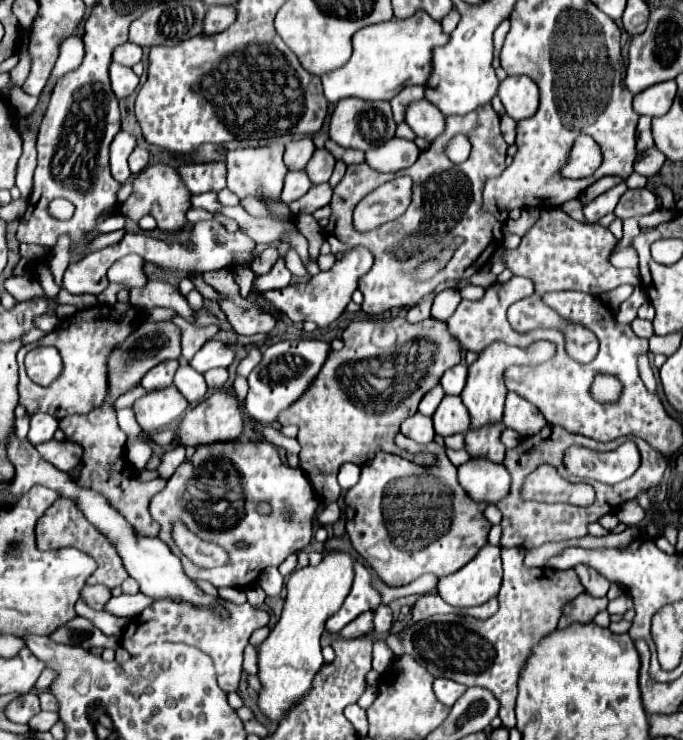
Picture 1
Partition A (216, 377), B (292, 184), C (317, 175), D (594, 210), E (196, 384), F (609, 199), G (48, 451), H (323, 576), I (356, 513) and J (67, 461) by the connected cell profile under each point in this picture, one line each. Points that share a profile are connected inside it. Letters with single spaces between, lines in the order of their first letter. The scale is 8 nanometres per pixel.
A
B
C
D F
E
G J
H
I

